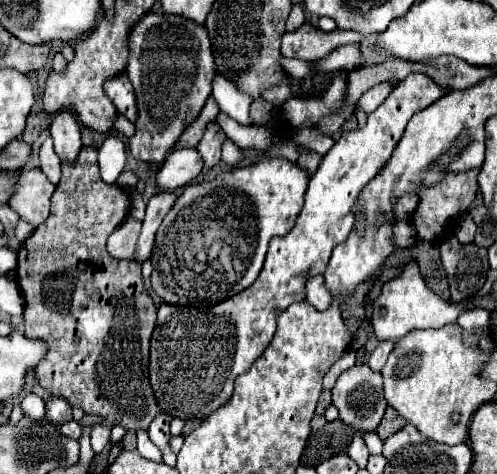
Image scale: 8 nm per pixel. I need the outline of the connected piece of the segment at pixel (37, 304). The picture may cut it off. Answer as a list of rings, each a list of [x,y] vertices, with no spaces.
[[[83,148],[75,166],[63,162],[63,176],[53,192],[49,218],[21,244],[17,280],[25,296],[25,334],[31,340],[39,338],[47,342],[47,352],[35,366],[39,386],[67,400],[71,406],[83,408],[87,414],[103,416],[113,426],[121,424],[127,432],[137,432],[139,428],[149,428],[151,420],[159,414],[147,378],[149,340],[155,328],[157,308],[143,288],[141,264],[115,260],[105,250],[107,236],[127,218],[129,210],[129,194],[101,180],[97,150]]]

